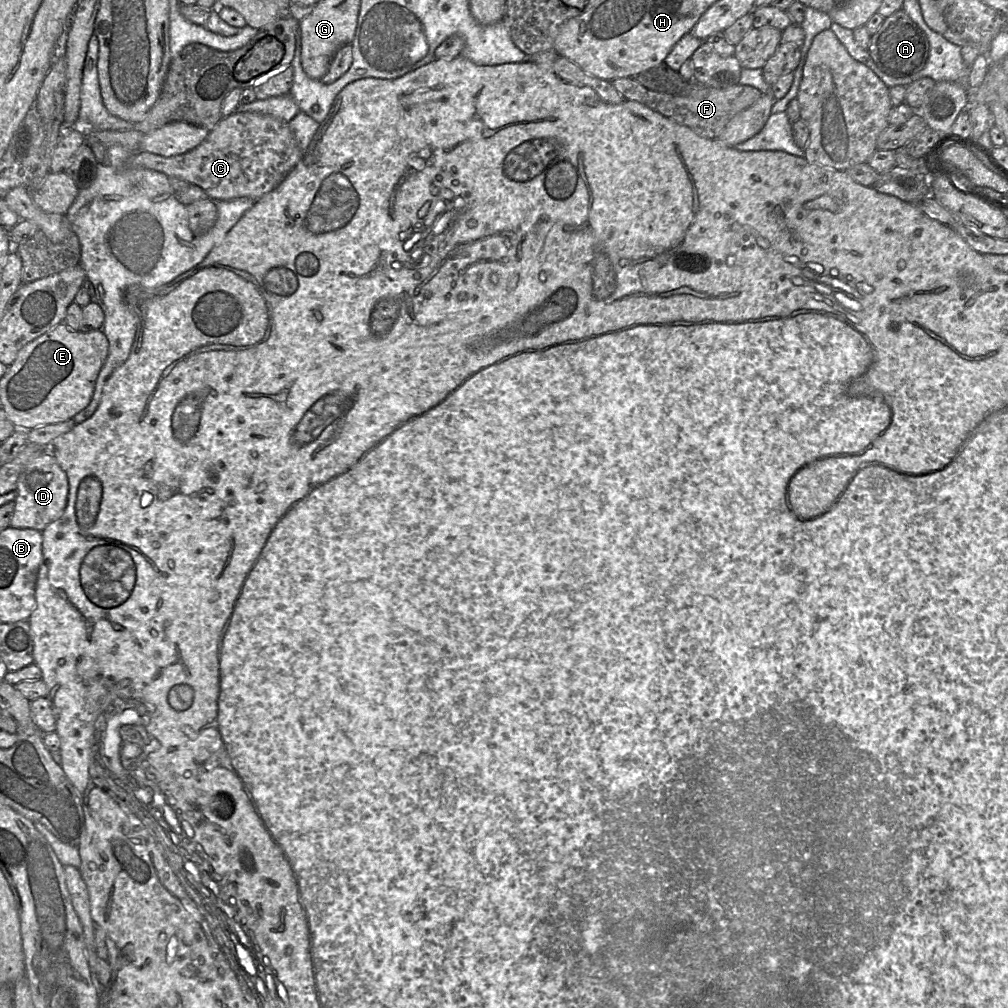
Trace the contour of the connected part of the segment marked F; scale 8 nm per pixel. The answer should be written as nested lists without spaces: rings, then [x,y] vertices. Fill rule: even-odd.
[[[619,78],[611,83],[625,99],[639,102],[708,139],[716,139],[736,114],[753,105],[762,95],[757,88],[741,84],[716,89],[690,81],[683,94],[669,95],[651,91],[634,78]]]

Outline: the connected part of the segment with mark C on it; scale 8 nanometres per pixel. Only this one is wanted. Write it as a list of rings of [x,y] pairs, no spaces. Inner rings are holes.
[[[235,111],[223,117],[194,149],[171,157],[140,150],[131,158],[131,165],[197,185],[213,201],[242,197],[258,200],[282,183],[303,154],[288,123],[266,114]]]

